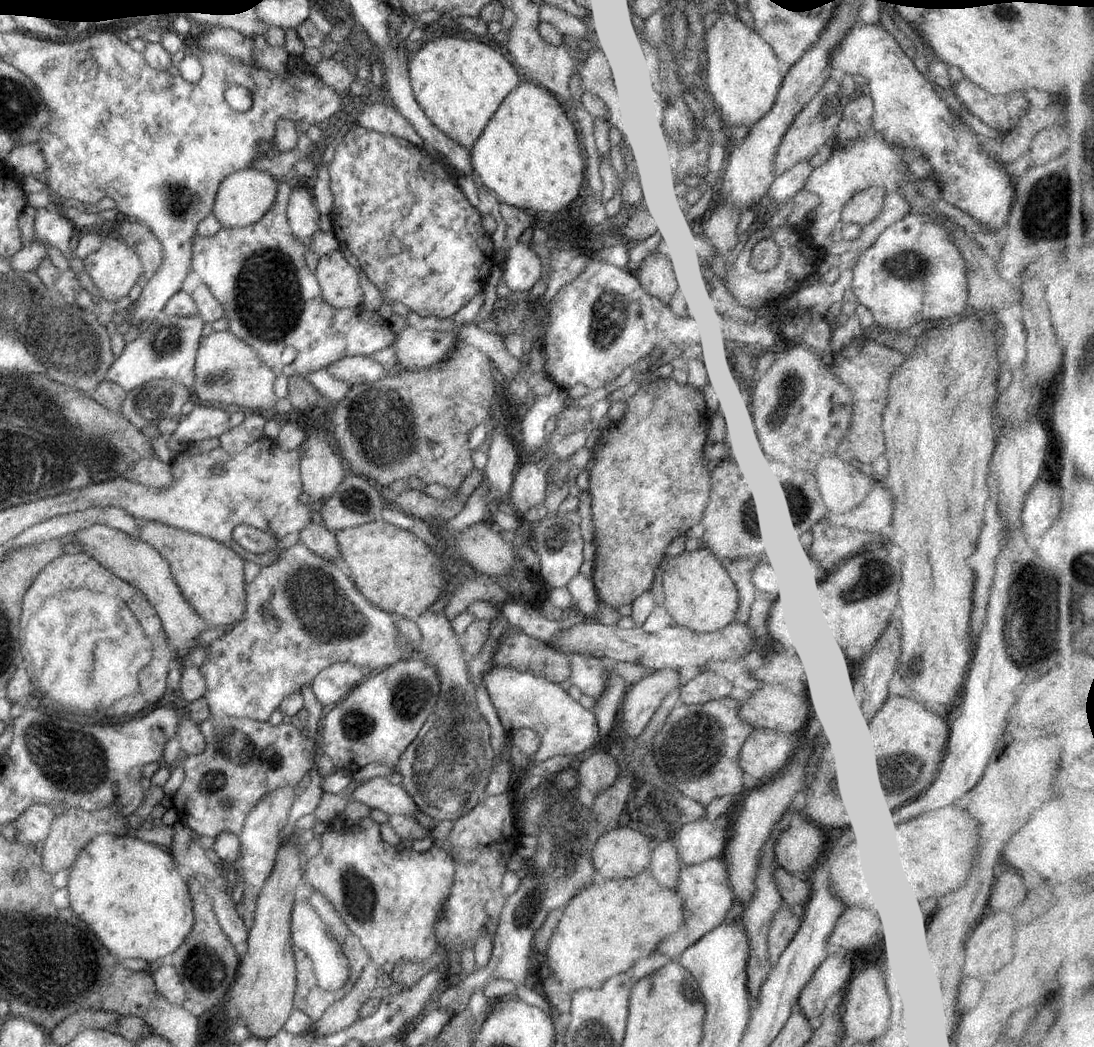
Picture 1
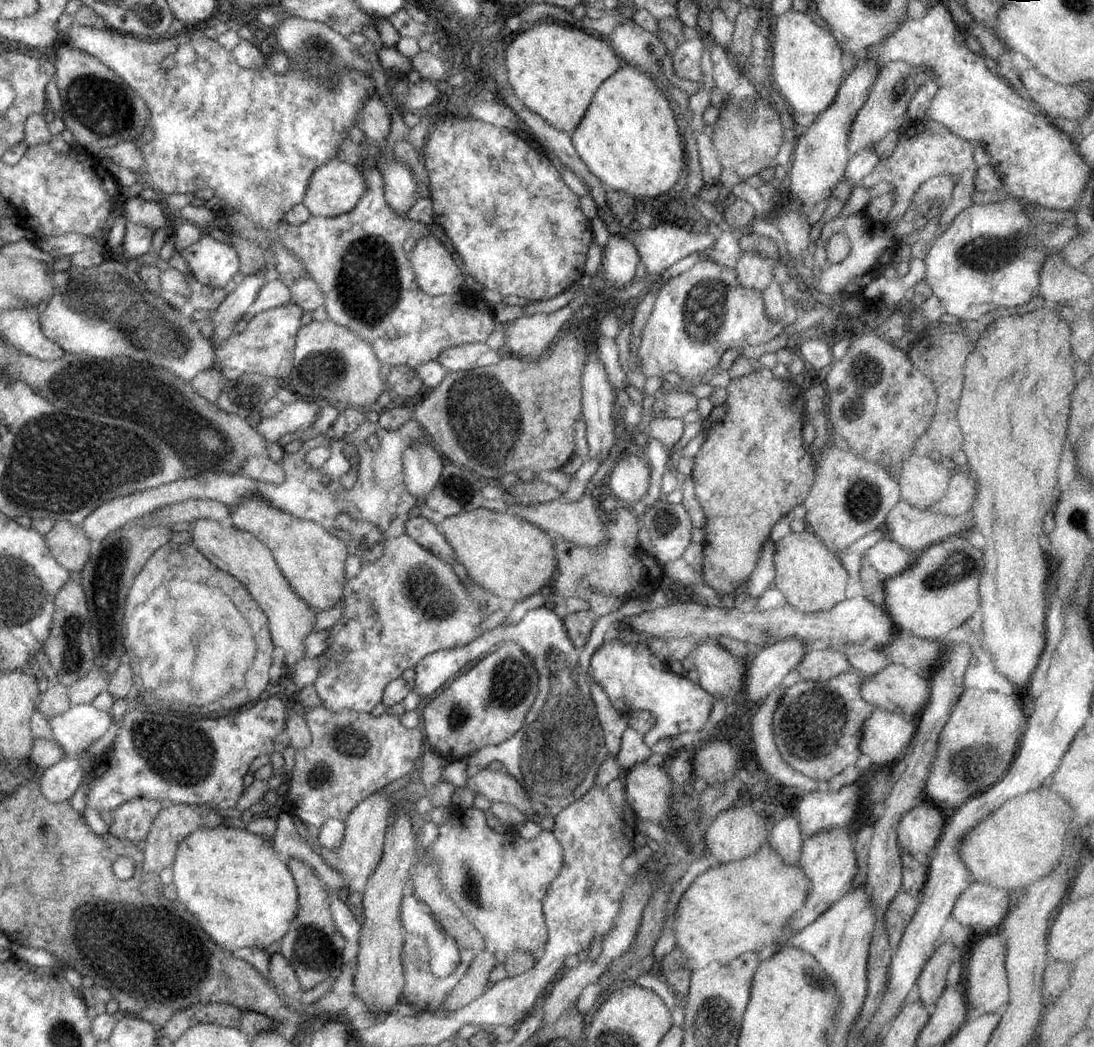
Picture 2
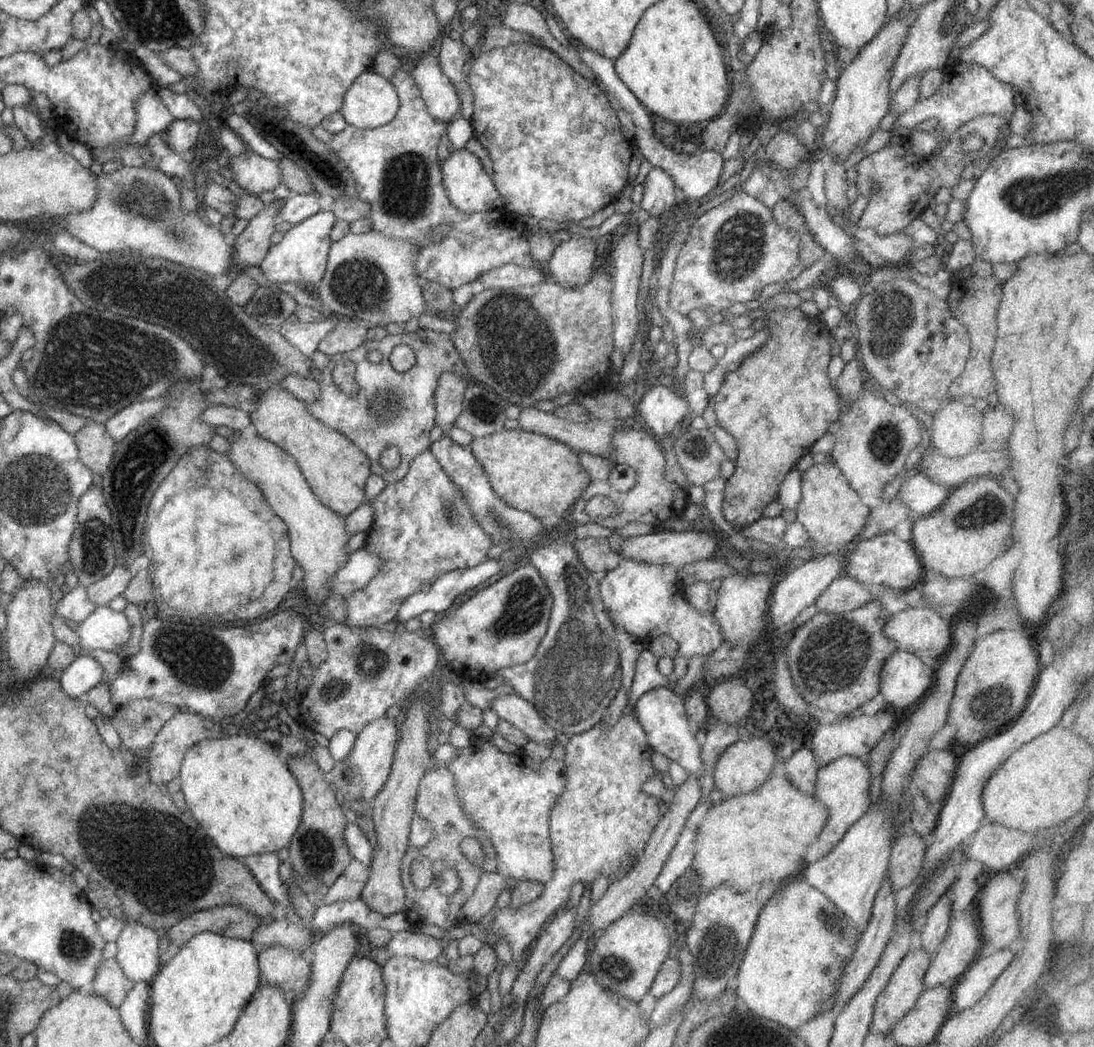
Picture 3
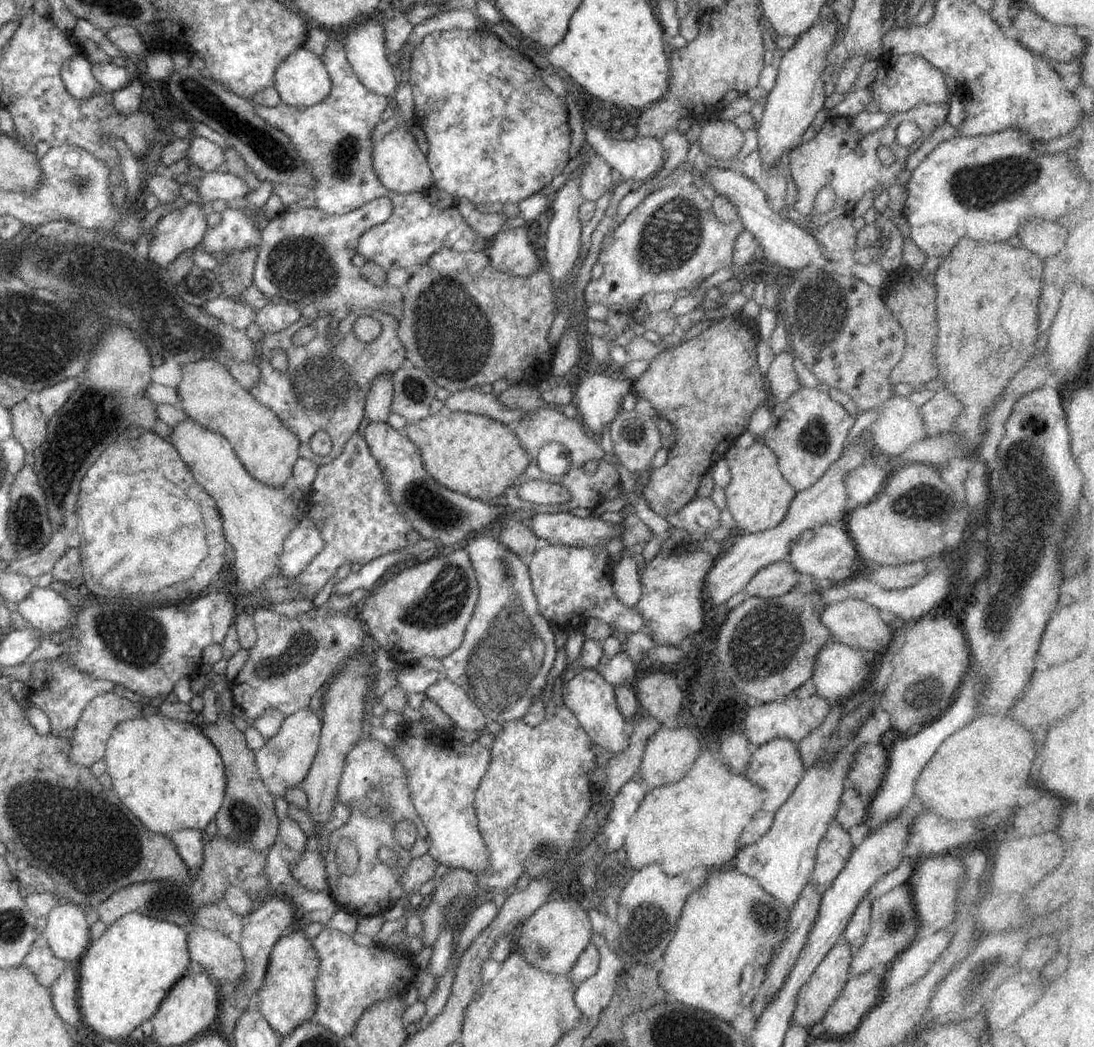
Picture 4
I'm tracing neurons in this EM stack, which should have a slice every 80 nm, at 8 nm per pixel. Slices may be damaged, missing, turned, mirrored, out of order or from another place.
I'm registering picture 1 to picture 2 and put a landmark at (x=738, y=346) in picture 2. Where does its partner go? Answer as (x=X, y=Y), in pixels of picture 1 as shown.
(x=643, y=362)

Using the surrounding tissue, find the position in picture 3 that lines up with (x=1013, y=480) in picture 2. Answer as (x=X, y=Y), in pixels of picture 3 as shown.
(x=1040, y=423)

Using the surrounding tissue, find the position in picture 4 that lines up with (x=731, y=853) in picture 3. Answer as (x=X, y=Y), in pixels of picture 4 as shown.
(x=657, y=838)

